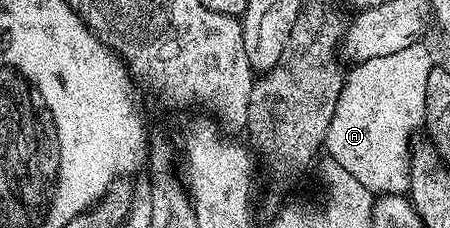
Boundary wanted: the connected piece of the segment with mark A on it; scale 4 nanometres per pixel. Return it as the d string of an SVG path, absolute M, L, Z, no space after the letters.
M416 42L397 54L356 63L346 73L325 152L373 194L403 194L410 187L411 145L414 132L423 128L425 82L432 67L430 50Z

